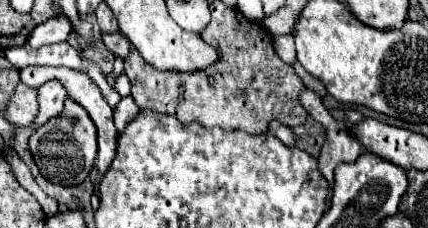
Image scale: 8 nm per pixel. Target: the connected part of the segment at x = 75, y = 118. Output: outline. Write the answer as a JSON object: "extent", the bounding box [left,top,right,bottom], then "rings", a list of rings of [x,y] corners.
{"extent":[30,98,96,186],"rings":[[[66,98],[62,114],[50,118],[50,122],[36,128],[36,132],[30,136],[30,152],[34,156],[36,166],[40,168],[40,174],[46,180],[64,186],[80,184],[88,178],[94,166],[96,126],[80,104],[76,104],[72,98]]]}

